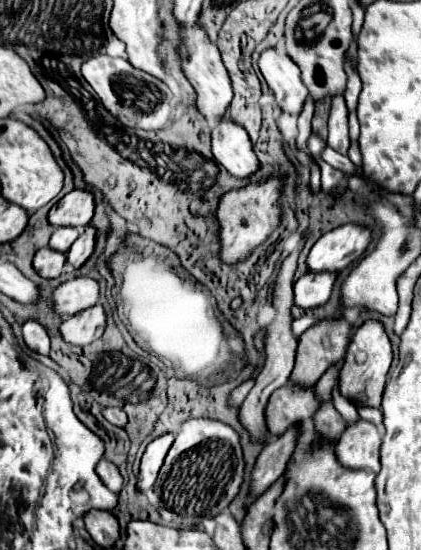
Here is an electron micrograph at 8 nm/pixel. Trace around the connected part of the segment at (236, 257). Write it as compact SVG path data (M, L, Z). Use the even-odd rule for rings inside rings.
M270 179L262 185L248 185L244 189L236 189L222 197L218 207L218 221L220 221L220 241L222 251L220 257L224 263L238 263L248 257L248 253L258 247L276 227L280 217L278 207L278 179Z

